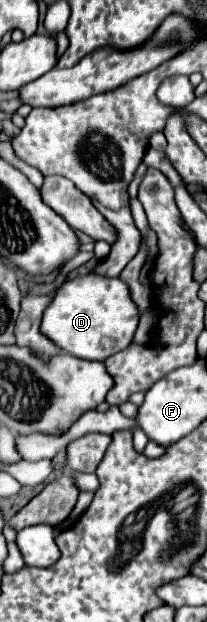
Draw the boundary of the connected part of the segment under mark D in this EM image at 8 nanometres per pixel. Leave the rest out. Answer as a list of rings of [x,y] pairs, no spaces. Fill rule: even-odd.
[[[85,274],[67,280],[43,312],[41,332],[61,350],[83,360],[105,360],[127,348],[139,324],[139,312],[129,288],[119,278]]]

